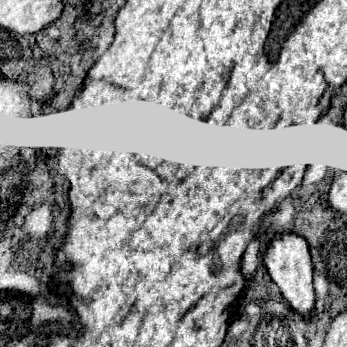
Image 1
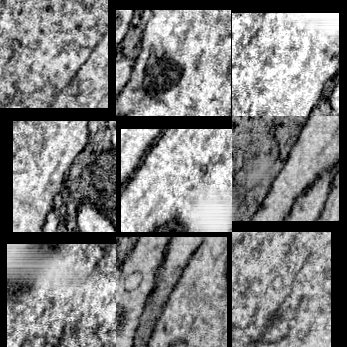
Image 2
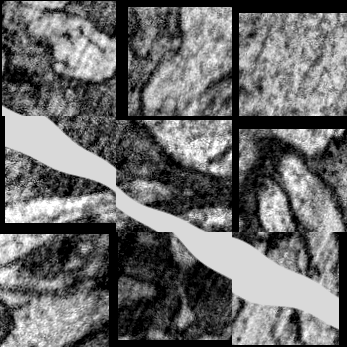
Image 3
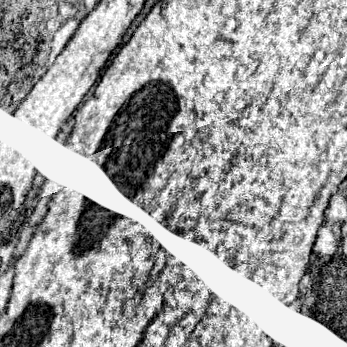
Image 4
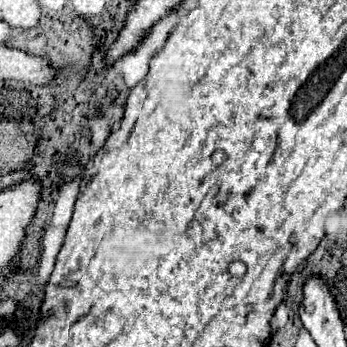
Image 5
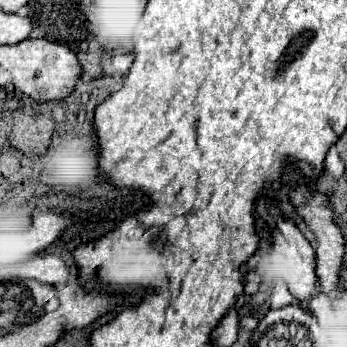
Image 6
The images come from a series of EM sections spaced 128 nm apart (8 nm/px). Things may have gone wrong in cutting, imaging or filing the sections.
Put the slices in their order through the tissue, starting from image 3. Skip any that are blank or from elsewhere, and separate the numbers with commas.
3, 6, 1, 5, 2, 4

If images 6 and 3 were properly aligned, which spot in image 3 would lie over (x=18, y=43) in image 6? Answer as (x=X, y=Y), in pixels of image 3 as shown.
(x=42, y=16)

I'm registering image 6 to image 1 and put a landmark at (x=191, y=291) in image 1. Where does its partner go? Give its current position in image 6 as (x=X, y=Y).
(x=206, y=306)

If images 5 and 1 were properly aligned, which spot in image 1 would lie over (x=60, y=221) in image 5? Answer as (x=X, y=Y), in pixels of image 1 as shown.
(x=53, y=203)

